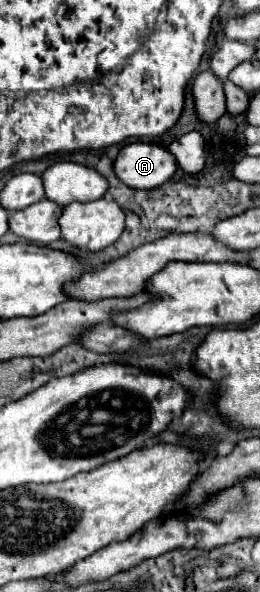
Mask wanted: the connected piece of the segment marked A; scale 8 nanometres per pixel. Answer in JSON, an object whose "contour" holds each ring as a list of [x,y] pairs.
{"contour":[[[132,142],[118,152],[114,172],[122,184],[128,184],[128,188],[152,190],[172,178],[176,160],[164,146]]]}

